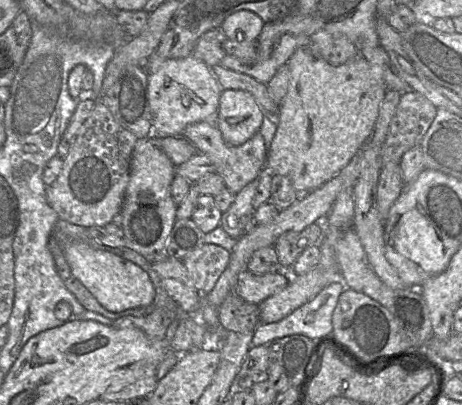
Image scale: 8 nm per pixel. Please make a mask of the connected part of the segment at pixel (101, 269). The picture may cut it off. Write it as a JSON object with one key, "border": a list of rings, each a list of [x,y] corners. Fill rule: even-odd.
{"border":[[[65,241],[63,252],[71,269],[71,275],[77,278],[108,311],[122,312],[141,306],[150,305],[155,298],[155,288],[149,275],[138,265],[116,254],[98,250],[79,241]]]}

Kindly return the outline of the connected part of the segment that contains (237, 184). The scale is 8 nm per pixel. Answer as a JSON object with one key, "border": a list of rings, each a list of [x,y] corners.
{"border":[[[201,121],[189,124],[183,131],[182,137],[188,139],[201,154],[206,155],[215,166],[216,173],[224,179],[226,188],[233,194],[237,194],[248,183],[257,179],[261,171],[266,167],[267,148],[264,138],[258,132],[249,140],[239,146],[227,144],[216,123]]]}

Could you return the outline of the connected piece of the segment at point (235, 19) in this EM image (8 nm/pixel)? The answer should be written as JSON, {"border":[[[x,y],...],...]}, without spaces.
{"border":[[[240,10],[227,16],[220,26],[226,38],[234,41],[257,40],[264,21],[256,13]]]}

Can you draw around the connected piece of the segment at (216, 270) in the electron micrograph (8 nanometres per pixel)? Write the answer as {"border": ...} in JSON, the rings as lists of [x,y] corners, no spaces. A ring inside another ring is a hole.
{"border":[[[203,244],[183,259],[195,287],[206,295],[229,265],[231,252],[215,244]]]}

